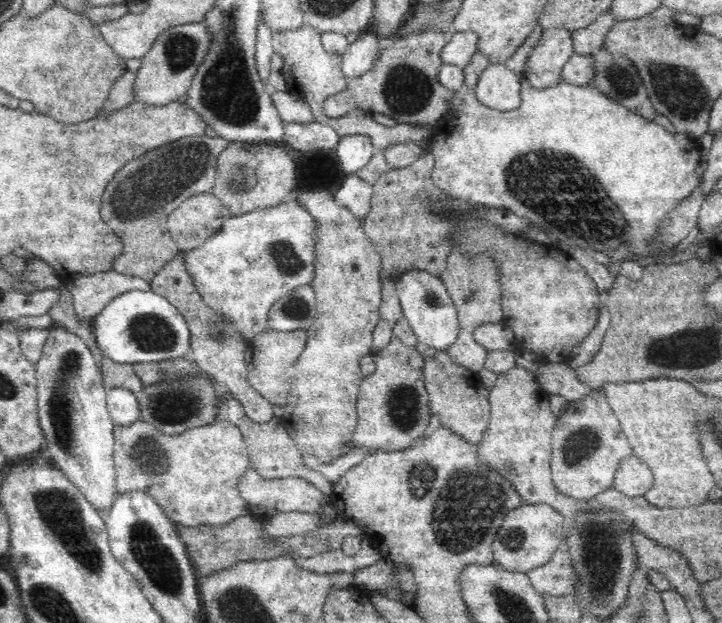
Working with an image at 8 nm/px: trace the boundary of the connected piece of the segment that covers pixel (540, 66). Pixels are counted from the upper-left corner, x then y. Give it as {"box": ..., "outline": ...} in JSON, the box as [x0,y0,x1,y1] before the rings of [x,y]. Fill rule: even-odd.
{"box":[524,28,573,88],"outline":[[[563,28],[543,29],[539,43],[524,60],[532,88],[548,88],[562,81],[562,68],[573,54],[571,34]]]}

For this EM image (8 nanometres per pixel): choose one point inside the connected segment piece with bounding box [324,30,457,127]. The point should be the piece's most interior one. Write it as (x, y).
(403, 84)

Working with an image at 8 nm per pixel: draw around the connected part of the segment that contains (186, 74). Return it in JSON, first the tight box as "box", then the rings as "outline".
{"box":[134,21,212,108],"outline":[[[203,21],[179,24],[161,32],[152,48],[141,58],[142,66],[136,72],[134,80],[134,100],[162,108],[186,94],[210,48],[210,38],[212,33]]]}

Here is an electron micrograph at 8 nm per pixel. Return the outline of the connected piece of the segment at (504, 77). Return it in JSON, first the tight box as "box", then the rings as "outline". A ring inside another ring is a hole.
{"box":[474,64,521,112],"outline":[[[490,64],[482,72],[474,91],[481,104],[502,112],[518,109],[521,104],[520,77],[506,64]]]}

